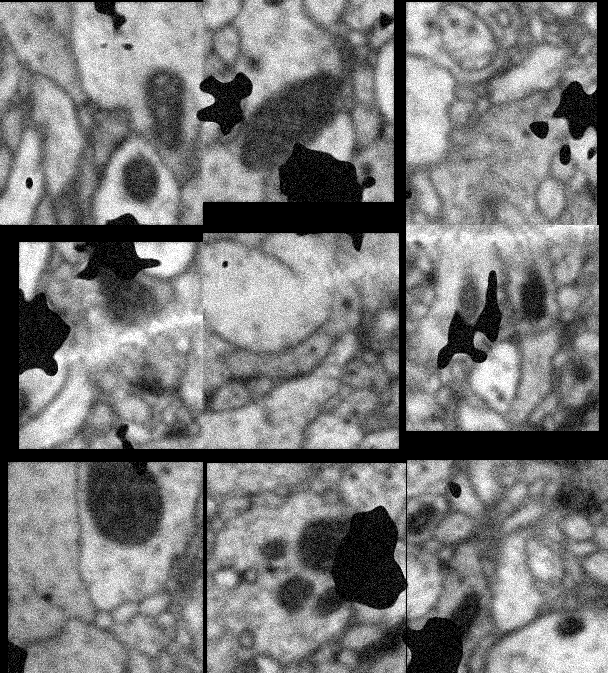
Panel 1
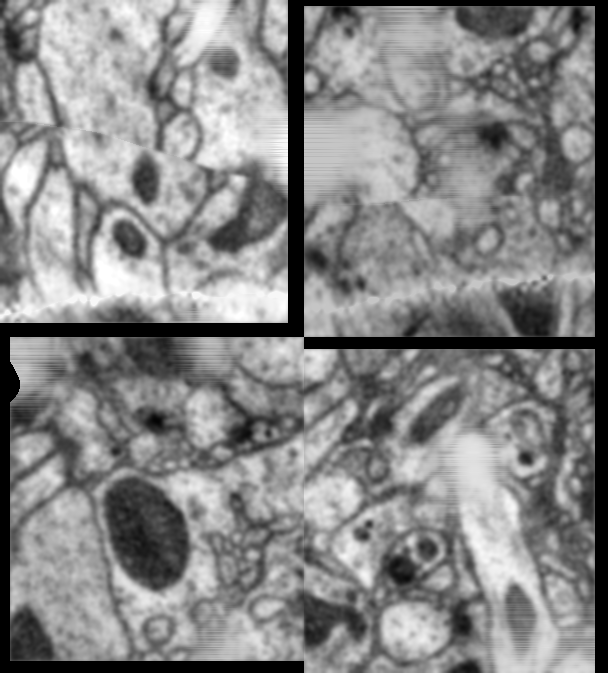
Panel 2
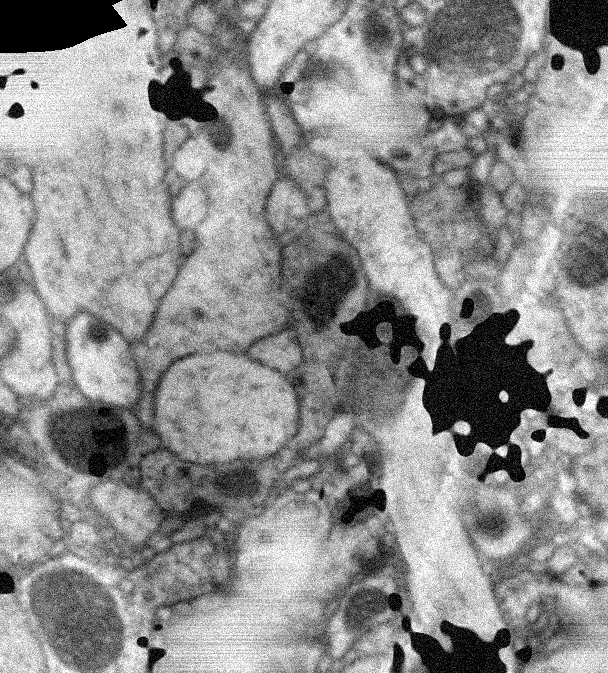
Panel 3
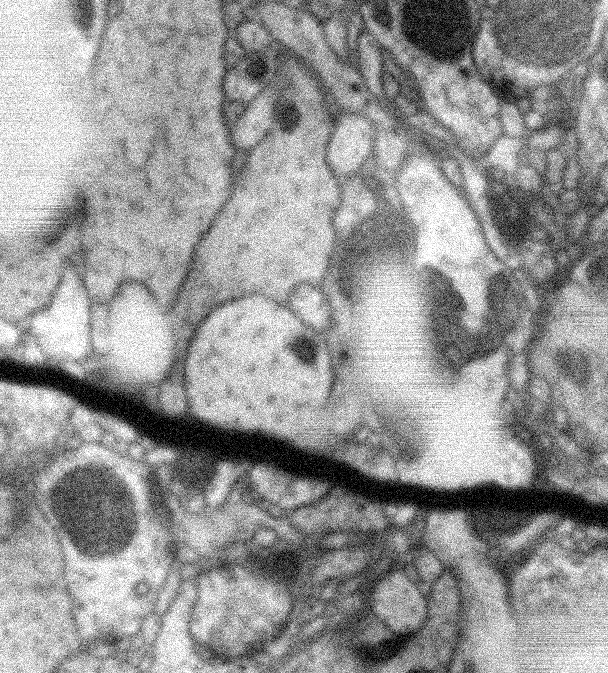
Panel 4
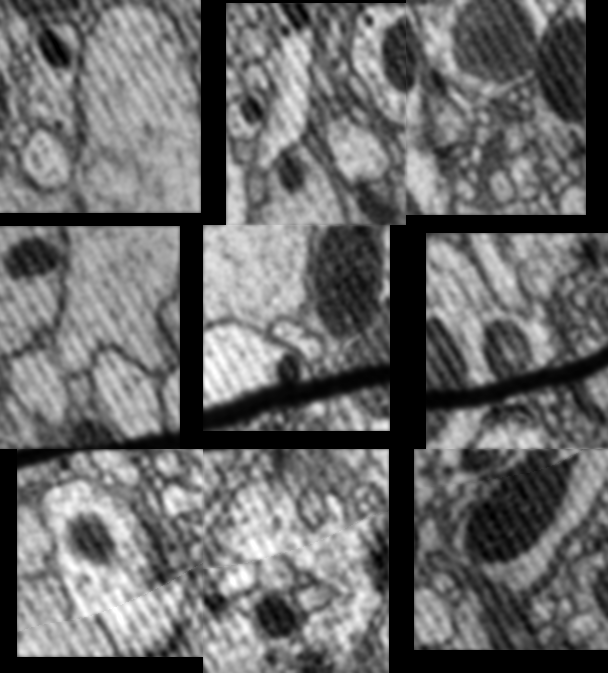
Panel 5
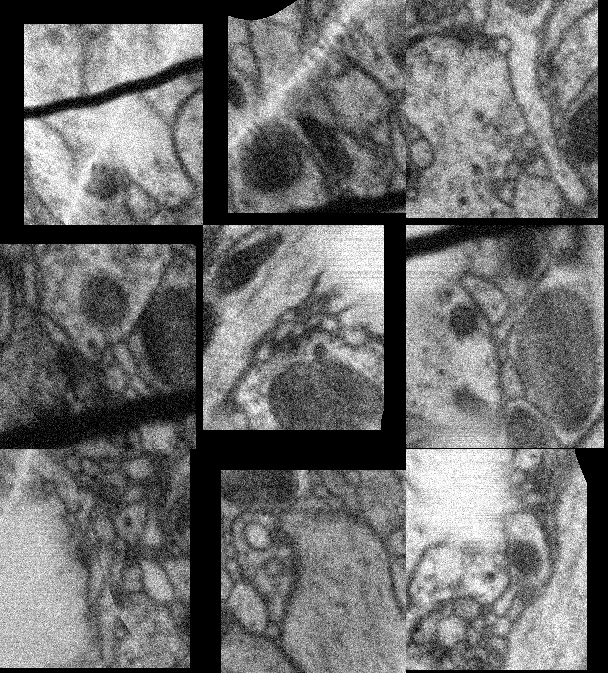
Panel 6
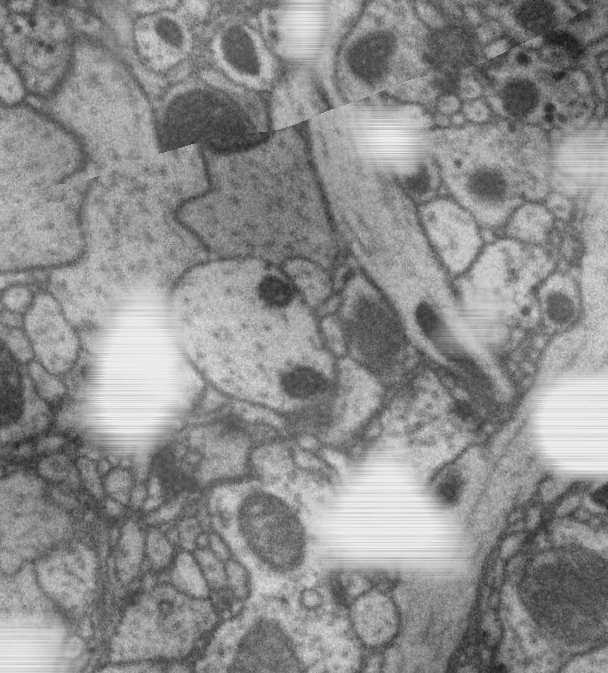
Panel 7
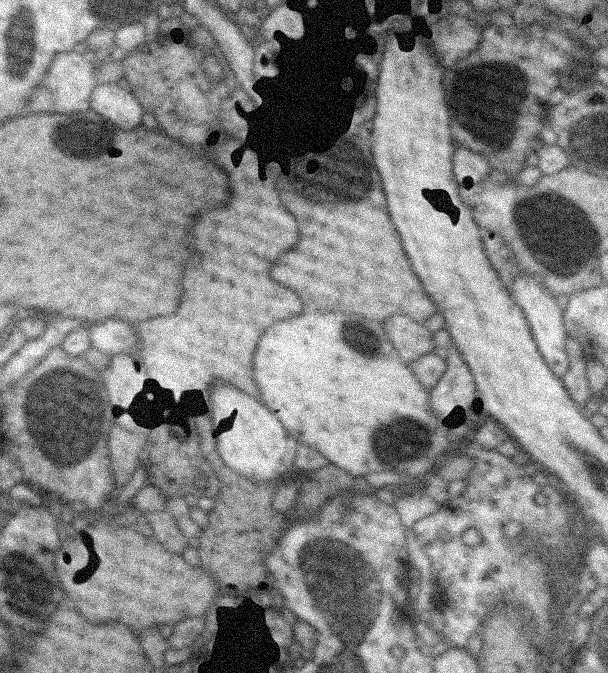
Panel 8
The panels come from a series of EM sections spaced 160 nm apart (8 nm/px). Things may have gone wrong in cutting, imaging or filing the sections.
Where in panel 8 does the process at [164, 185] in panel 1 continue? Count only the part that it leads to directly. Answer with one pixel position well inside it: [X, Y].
[252, 441]

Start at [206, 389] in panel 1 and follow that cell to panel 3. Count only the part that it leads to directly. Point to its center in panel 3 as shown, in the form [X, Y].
[134, 515]

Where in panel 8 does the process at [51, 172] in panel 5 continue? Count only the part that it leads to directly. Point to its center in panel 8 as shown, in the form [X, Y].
[122, 107]

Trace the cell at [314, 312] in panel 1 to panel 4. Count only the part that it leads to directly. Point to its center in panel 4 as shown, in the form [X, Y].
[247, 368]

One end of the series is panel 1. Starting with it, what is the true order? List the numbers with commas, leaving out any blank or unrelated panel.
1, 2, 3, 4, 5, 6, 7, 8

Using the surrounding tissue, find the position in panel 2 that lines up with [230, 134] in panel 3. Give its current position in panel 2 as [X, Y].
[244, 75]

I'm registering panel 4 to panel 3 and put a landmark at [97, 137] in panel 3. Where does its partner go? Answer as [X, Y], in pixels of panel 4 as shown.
[150, 68]

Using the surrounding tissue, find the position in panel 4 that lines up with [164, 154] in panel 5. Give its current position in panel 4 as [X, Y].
[186, 121]

